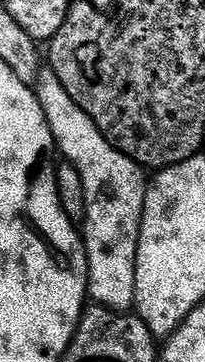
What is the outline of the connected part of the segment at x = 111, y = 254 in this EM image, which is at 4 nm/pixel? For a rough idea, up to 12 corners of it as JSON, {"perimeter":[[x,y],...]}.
{"perimeter":[[34,82],[84,187],[87,294],[135,308],[141,166],[64,91]]}

